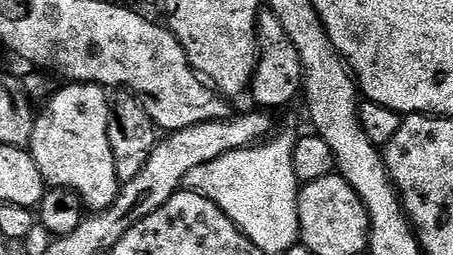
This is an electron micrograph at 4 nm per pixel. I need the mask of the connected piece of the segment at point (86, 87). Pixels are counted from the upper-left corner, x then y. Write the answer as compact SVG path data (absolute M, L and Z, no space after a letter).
M70 82L58 93L45 101L46 109L37 113L32 138L28 150L40 166L40 174L46 179L50 188L67 188L82 199L83 205L91 213L103 212L112 202L116 202L120 181L116 174L116 166L112 158L112 146L108 142L108 110L110 101L108 92L101 84L79 84Z

